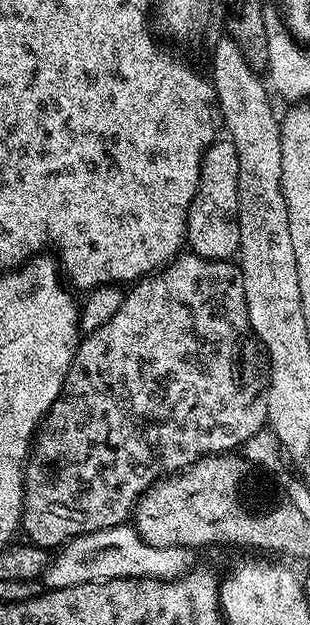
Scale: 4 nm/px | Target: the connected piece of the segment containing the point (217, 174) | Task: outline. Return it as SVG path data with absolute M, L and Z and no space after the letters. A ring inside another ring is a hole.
M220 137L203 155L199 192L187 214L186 246L206 259L226 259L239 253L239 202L237 201L237 149L230 139Z

